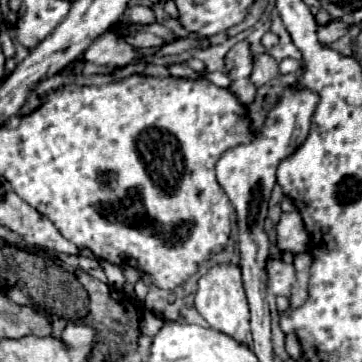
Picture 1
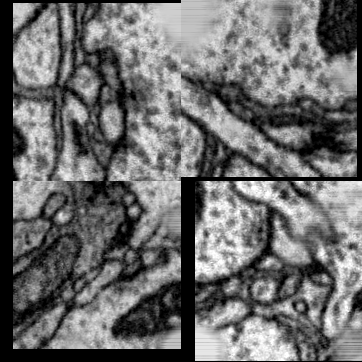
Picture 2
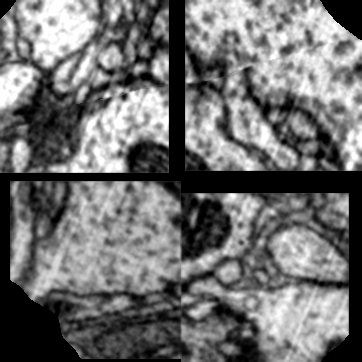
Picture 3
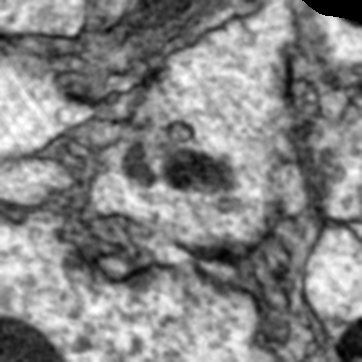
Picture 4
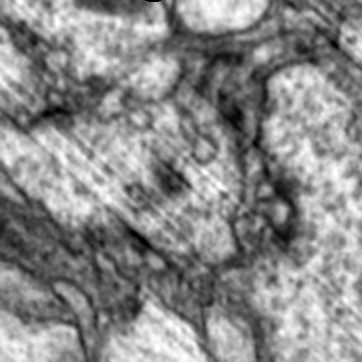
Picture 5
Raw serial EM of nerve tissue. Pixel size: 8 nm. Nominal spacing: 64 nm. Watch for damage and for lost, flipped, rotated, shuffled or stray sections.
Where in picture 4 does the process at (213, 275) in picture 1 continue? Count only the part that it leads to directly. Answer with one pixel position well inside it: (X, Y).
(28, 182)

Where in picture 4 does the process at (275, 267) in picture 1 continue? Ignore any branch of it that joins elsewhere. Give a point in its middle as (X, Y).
(231, 87)

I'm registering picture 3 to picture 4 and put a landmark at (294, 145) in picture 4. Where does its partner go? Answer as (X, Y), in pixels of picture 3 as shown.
(65, 148)

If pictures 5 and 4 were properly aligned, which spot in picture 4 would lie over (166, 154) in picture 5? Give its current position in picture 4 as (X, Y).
(211, 175)

